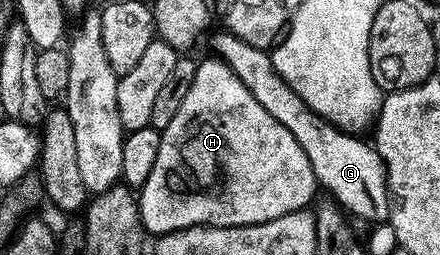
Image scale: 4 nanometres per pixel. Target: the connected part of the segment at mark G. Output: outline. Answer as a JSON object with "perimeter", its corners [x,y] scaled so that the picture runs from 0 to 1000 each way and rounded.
{"perimeter":[[[514,125],[500,133],[482,129],[480,180],[491,216],[532,282],[539,314],[548,314],[548,329],[557,329],[557,345],[566,345],[566,361],[575,361],[580,388],[589,408],[639,486],[648,494],[666,525],[666,537],[684,565],[686,592],[702,620],[702,639],[709,643],[711,675],[718,678],[723,725],[734,745],[743,741],[755,761],[759,788],[791,843],[809,839],[816,855],[827,855],[836,878],[870,878],[889,851],[889,753],[880,737],[880,663],[866,627],[866,612],[852,592],[850,569],[841,553],[823,557],[823,537],[809,533],[798,518],[768,510],[755,494],[750,478],[736,475],[734,463],[723,463],[720,451],[689,404],[684,384],[666,361],[666,345],[657,345],[620,263],[616,263],[616,220],[607,196],[586,196],[575,188],[570,173],[557,173],[552,157],[539,141]]]}

